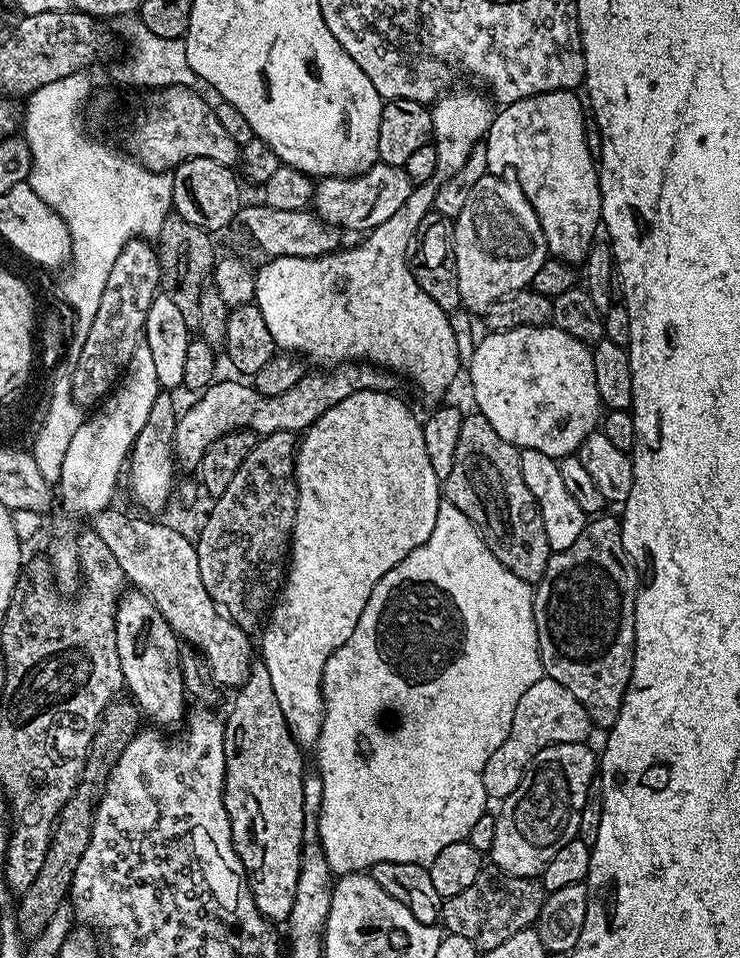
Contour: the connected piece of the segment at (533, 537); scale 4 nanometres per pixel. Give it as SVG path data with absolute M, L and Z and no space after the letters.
M479 414L465 415L462 431L458 434L458 446L454 450L454 467L450 469L450 478L442 481L442 496L447 503L458 506L458 510L462 510L462 514L466 514L466 518L470 518L470 522L480 532L480 537L486 542L486 546L494 554L494 558L498 558L498 562L502 562L502 566L506 566L506 570L510 570L510 574L518 574L518 578L522 578L527 584L535 586L542 578L542 574L546 574L548 559L552 556L553 551L550 542L546 542L546 526L542 526L542 514L538 502L534 498L534 494L530 494L530 486L526 486L526 478L522 478L520 454L521 449L516 448L510 442L506 442L506 438L501 438L498 430L494 430L494 426L490 426L490 422L486 422L484 416Z

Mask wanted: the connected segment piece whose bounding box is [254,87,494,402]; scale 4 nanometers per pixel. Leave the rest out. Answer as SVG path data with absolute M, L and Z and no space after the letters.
M460 88L449 90L431 105L430 111L432 114L432 140L436 145L436 153L438 154L438 166L434 170L434 174L424 184L418 184L413 187L410 198L406 198L406 202L402 202L398 214L393 214L387 222L382 222L382 226L378 226L372 232L367 233L363 237L364 240L357 248L341 247L335 252L329 252L326 256L315 256L314 258L290 258L283 256L282 258L274 258L259 265L256 272L256 298L255 304L258 310L262 310L262 318L266 318L266 326L270 329L270 334L274 338L277 349L299 354L309 361L312 360L316 366L335 366L343 364L350 360L362 360L369 364L374 364L378 368L386 368L389 372L396 373L397 377L412 380L412 384L425 396L428 400L436 400L432 402L440 402L445 399L444 395L448 392L448 387L456 380L456 371L461 371L462 360L460 364L460 348L456 345L456 332L452 329L449 313L442 310L442 306L438 306L438 302L434 302L434 298L430 298L430 294L426 294L426 290L422 290L422 286L418 286L418 282L414 278L410 267L410 256L404 251L409 251L410 245L413 243L416 235L416 227L422 222L422 218L426 218L428 212L433 211L432 203L438 194L438 190L444 185L447 180L452 178L454 174L458 174L458 170L462 170L462 166L466 164L466 158L470 158L470 150L476 144L481 143L487 137L488 128L492 125L494 115L494 104L491 99L483 91L475 92L472 88Z

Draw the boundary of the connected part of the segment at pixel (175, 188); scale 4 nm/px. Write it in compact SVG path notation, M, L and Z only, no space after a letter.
M191 156L171 169L170 175L172 178L172 208L175 215L186 218L186 222L194 222L194 226L203 228L209 234L216 234L219 228L227 229L231 225L236 212L242 206L241 181L232 168L222 166L222 162L213 162L211 158Z

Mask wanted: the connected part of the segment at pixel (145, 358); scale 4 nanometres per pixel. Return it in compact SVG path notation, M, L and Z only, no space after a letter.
M142 342L137 346L134 354L130 357L127 368L124 369L118 387L92 412L94 413L93 416L91 413L85 419L70 441L70 446L66 450L66 458L62 459L61 474L58 481L58 504L61 504L70 515L91 518L97 512L103 512L113 503L112 495L116 492L116 483L120 480L120 474L122 478L122 473L125 471L132 444L138 438L142 426L145 425L150 408L154 405L154 400L162 393L158 382L157 359L157 353L152 353L152 348L148 345L148 342Z

